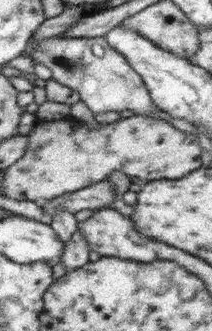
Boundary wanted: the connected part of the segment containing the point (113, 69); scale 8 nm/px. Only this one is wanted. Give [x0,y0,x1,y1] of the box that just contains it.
[29,37,158,117]

